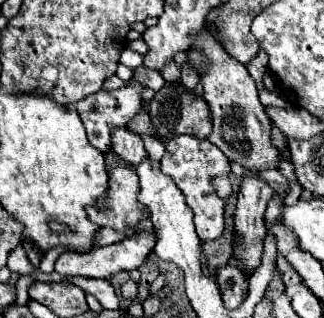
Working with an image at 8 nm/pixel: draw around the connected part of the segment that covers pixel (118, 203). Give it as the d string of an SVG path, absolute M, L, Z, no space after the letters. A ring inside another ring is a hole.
M129 165L113 167L109 175L107 197L101 199L107 209L99 211L99 207L89 207L87 215L99 227L111 227L117 231L131 227L133 233L137 233L139 221L143 217L143 205L139 203L137 193L139 179L135 169L131 169Z

